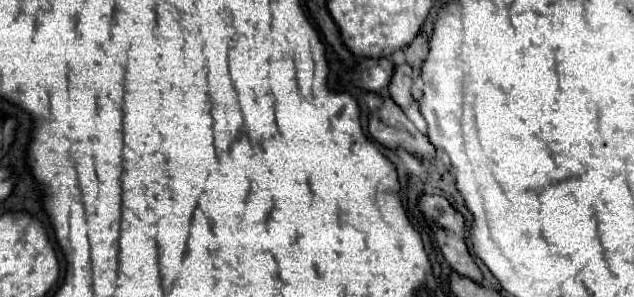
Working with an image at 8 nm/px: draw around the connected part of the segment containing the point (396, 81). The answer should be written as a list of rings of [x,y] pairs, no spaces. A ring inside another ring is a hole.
[[[398,64],[394,66],[394,72],[390,76],[390,82],[388,82],[388,92],[392,96],[392,100],[398,104],[398,106],[408,106],[408,104],[414,104],[416,98],[412,94],[412,86],[414,86],[414,78],[412,78],[412,68],[408,64]]]

